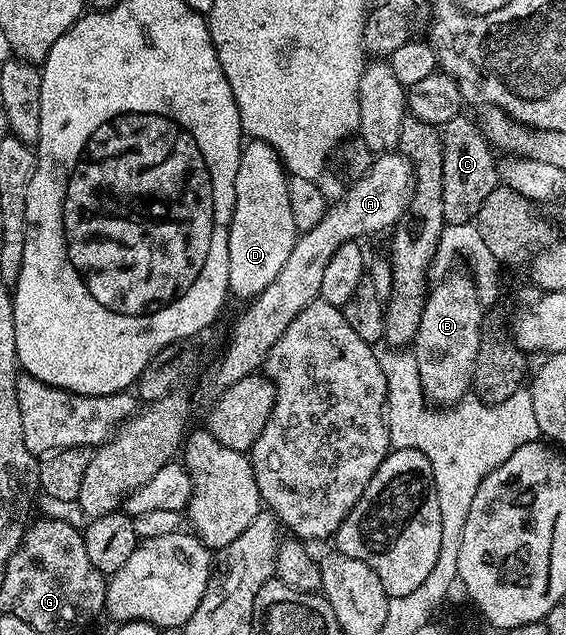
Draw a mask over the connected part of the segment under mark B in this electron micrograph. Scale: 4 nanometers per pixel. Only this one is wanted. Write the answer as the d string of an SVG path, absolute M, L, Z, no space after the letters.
M450 270L437 284L432 284L425 297L425 308L419 321L411 350L417 362L417 372L425 398L433 405L460 403L470 394L473 385L475 357L481 348L483 304L477 296L472 274L468 270Z

